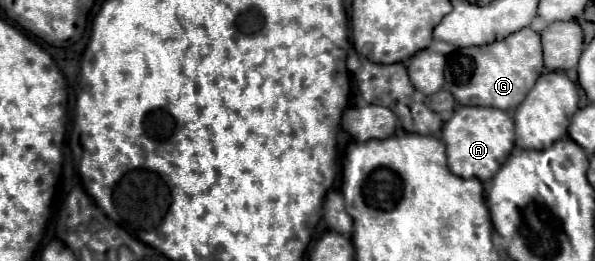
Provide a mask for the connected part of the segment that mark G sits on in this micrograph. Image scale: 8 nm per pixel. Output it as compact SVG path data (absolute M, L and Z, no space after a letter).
M527 27L509 35L503 41L453 51L447 57L445 87L453 93L453 97L461 105L481 105L509 111L515 109L525 99L541 71L543 71L541 39L539 33Z

